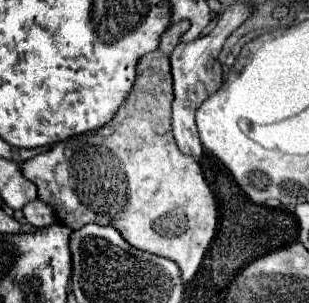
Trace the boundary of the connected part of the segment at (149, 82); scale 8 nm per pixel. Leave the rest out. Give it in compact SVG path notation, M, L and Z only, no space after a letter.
M189 20L171 24L161 36L159 48L139 60L139 76L135 80L135 86L109 124L91 134L59 142L47 152L27 160L21 168L23 176L37 186L39 200L53 208L61 224L73 230L79 230L91 222L113 226L131 246L173 260L181 270L183 282L193 280L193 276L197 274L201 260L215 236L219 216L219 204L201 172L199 160L195 160L195 156L183 156L171 132L173 80L171 66L167 80L167 50L171 56L173 48L179 44L179 38L183 36L183 32L187 32L187 28Z

